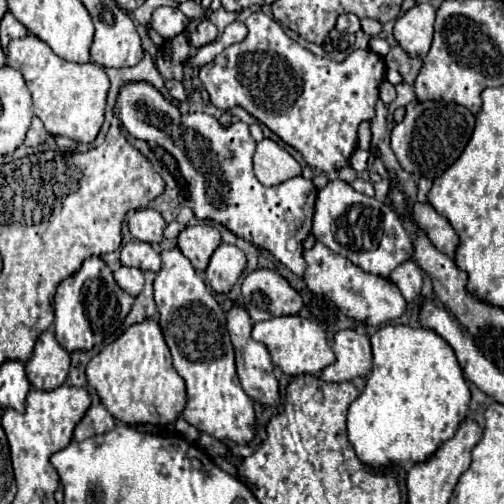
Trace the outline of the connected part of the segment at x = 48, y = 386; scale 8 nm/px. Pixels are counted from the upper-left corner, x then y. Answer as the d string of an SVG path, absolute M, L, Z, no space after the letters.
M46 330L34 344L34 354L26 362L26 376L36 390L54 390L64 384L70 368L70 354Z

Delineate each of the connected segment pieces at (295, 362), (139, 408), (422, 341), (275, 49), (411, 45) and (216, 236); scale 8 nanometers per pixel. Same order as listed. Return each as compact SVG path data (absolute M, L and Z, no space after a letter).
M274 316L264 322L256 322L252 330L252 338L266 344L274 366L278 366L288 376L298 374L320 374L326 366L334 364L334 352L328 346L325 331L312 320L302 316Z
M156 318L132 324L120 338L104 346L88 362L86 378L110 414L124 424L168 424L186 406L186 384L172 366L172 356Z
M384 326L372 338L374 368L364 392L348 410L348 440L360 462L378 468L402 462L422 464L466 420L470 390L450 344L428 328Z
M262 12L252 14L246 20L246 28L248 34L242 42L224 48L222 54L218 54L210 64L200 68L200 80L210 94L210 102L220 110L232 110L236 106L242 106L260 124L268 126L278 138L298 150L312 168L332 172L350 166L350 156L358 146L358 126L362 122L372 122L376 116L374 106L380 98L378 90L386 76L384 58L370 48L354 50L344 62L314 56L296 40L288 38L276 20L264 16Z
M422 2L402 14L394 26L396 42L410 56L426 56L434 38L436 10L432 4Z
M212 224L186 226L178 236L180 252L192 262L192 266L198 272L202 272L208 266L208 260L220 242L222 236Z

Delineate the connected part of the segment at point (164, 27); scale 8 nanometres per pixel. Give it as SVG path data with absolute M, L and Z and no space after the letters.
M160 6L154 14L152 14L152 28L164 38L164 40L172 40L178 34L182 34L188 26L188 18L178 10L178 8L170 8L170 6Z

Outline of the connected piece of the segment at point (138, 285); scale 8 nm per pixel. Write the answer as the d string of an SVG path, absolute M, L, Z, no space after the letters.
M118 266L114 270L114 280L120 284L124 292L130 296L138 296L144 288L144 274L138 268L128 268L128 266Z

